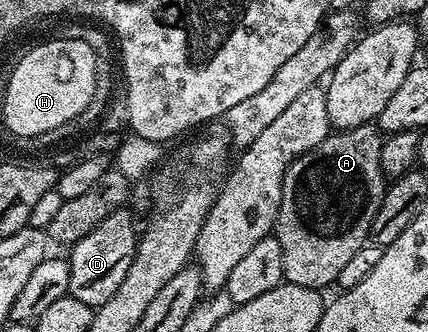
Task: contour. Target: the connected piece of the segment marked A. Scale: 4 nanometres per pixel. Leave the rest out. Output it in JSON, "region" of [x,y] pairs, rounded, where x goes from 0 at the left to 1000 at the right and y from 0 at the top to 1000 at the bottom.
{"region":[[[871,377],[780,392],[736,449],[680,485],[661,533],[643,675],[661,750],[664,849],[776,867],[801,798],[864,729],[867,666],[886,642],[904,560],[886,485],[893,416]]]}

